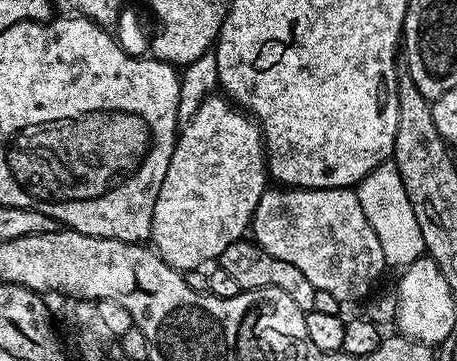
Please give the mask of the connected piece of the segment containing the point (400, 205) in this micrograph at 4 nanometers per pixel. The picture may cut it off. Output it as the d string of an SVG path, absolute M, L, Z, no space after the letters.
M388 161L373 168L358 183L357 194L369 225L373 225L373 233L377 233L377 241L381 241L381 249L385 249L388 268L402 269L413 261L424 258L421 229L417 225L417 217L413 217L409 193L405 193L405 185L401 185L401 173L397 173L394 162Z

